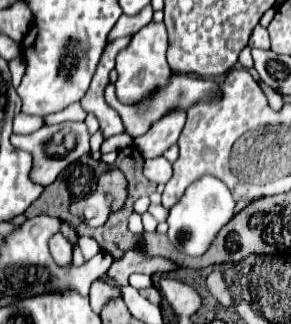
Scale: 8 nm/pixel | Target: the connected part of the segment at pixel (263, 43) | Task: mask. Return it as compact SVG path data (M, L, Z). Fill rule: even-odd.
M256 26L254 32L252 32L252 38L250 38L250 48L262 48L262 50L270 50L270 36L266 32L266 28L262 26Z

